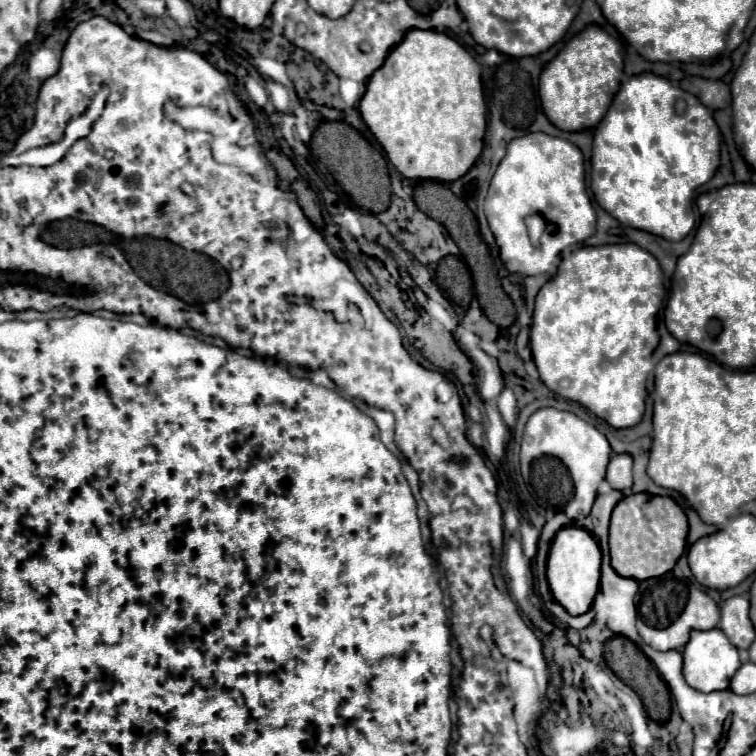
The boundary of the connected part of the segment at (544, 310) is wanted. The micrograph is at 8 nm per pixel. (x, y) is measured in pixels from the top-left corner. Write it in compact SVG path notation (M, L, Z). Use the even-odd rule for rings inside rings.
M619 243L619 245L599 245L599 246L581 246L575 251L571 251L569 255L563 257L559 269L557 269L557 275L553 279L549 279L541 291L537 293L535 299L535 307L533 311L533 323L531 323L531 353L533 361L539 369L539 377L541 381L551 389L555 391L557 395L561 395L563 399L569 399L569 401L577 401L581 403L583 407L587 407L591 413L595 413L597 417L605 419L611 427L617 427L617 429L623 429L623 427L635 427L641 417L643 417L643 411L645 411L645 397L647 397L647 389L645 389L645 383L647 383L647 375L649 371L653 369L653 363L649 363L649 357L651 353L655 351L655 347L659 345L659 333L657 330L657 316L660 312L666 291L663 285L663 273L661 273L661 267L657 263L657 259L637 247L635 243Z

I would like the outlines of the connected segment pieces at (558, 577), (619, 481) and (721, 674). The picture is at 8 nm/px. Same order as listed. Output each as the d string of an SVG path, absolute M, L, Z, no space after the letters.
M563 527L549 551L547 559L547 581L555 601L565 607L569 615L583 615L591 609L593 599L599 591L599 567L601 567L601 551L589 531L581 527Z
M611 455L607 483L621 493L629 493L633 485L631 469L633 469L633 459L629 455Z
M721 629L693 631L693 639L689 639L689 643L683 649L683 677L689 687L693 687L701 693L727 689L729 679L735 675L737 667L741 667L739 653L729 643L729 639L725 639L725 633Z

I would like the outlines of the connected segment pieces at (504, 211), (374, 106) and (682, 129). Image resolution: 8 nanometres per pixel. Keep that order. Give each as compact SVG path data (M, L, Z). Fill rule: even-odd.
M545 133L537 135L523 135L521 139L513 139L513 143L507 145L507 153L501 159L491 185L489 185L489 195L485 199L485 215L489 221L489 227L495 235L495 241L499 245L501 261L507 267L509 273L521 273L521 275L541 275L549 271L553 261L559 257L559 253L573 245L589 239L595 233L595 209L591 205L591 199L585 191L585 169L583 169L583 155L581 151L559 137L551 137ZM527 215L541 215L547 223L555 225L553 235L547 231L541 237L539 247L533 247L527 235L525 227L525 217Z
M413 29L371 75L359 111L403 177L457 181L483 149L487 123L481 65L449 35Z
M641 73L627 79L615 95L605 119L595 129L591 157L591 191L595 201L627 227L635 227L667 241L681 241L695 225L691 213L693 191L707 183L719 167L719 127L711 111L691 93L671 85L665 77Z

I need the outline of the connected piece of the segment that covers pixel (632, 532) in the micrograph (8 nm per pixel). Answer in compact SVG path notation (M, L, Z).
M631 493L617 503L611 515L611 527L609 527L611 567L621 577L637 581L661 577L663 573L671 571L677 559L683 555L687 531L689 531L687 517L671 497Z

